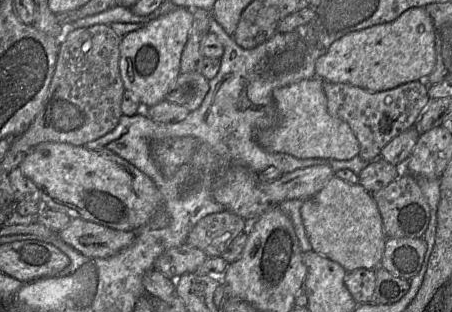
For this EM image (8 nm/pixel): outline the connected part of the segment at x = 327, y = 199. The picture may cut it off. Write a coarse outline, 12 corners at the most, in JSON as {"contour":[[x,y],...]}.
{"contour":[[359,183],[303,199],[312,250],[346,272],[380,266],[387,236]]}

